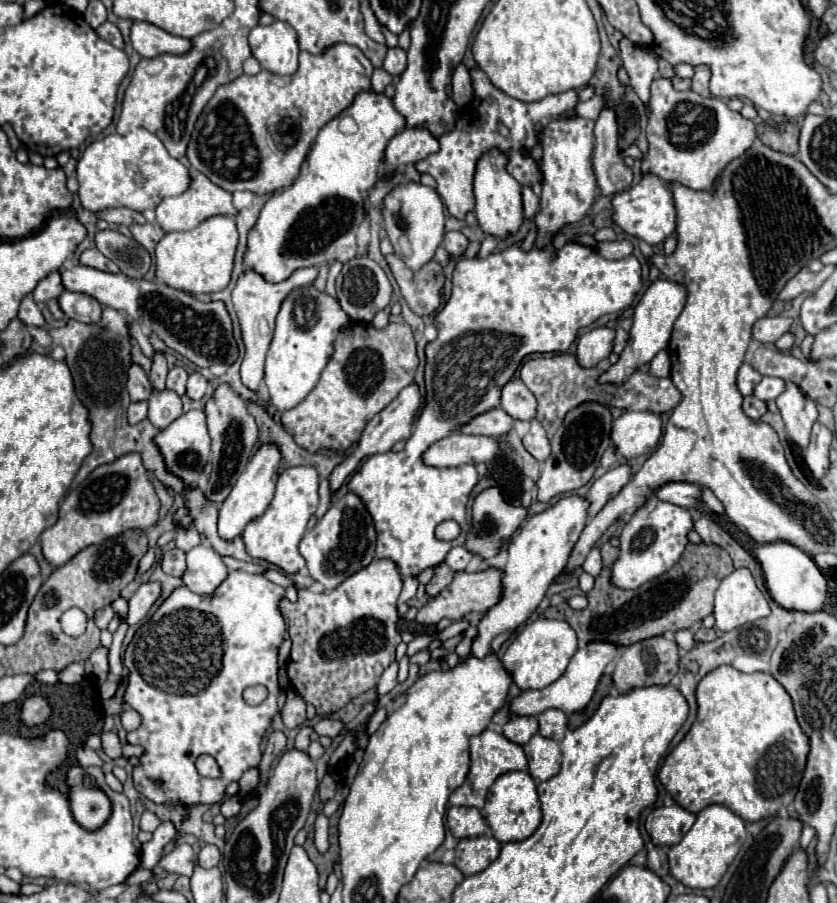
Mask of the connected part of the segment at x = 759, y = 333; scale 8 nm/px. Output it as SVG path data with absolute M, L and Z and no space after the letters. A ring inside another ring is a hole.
M762 317L752 327L752 337L760 343L774 343L784 333L790 331L790 325L794 323L792 317Z

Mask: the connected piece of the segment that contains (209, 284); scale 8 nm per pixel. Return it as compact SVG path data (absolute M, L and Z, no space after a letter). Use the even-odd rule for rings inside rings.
M232 215L208 217L190 231L166 233L156 245L156 279L180 291L222 291L230 281L236 245L238 231L236 219Z

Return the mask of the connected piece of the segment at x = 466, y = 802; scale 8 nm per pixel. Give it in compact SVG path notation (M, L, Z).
M486 729L480 735L470 739L470 757L472 757L472 763L470 763L468 777L450 795L450 805L464 805L464 807L478 807L478 809L482 809L484 801L486 801L486 795L488 795L488 789L492 787L496 777L500 777L506 771L514 771L514 769L526 771L528 769L528 761L526 761L522 745L512 743L502 733L496 733L496 731L490 731L490 729Z

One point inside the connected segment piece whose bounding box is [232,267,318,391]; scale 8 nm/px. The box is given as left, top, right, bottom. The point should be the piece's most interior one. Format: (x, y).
(257, 302)

